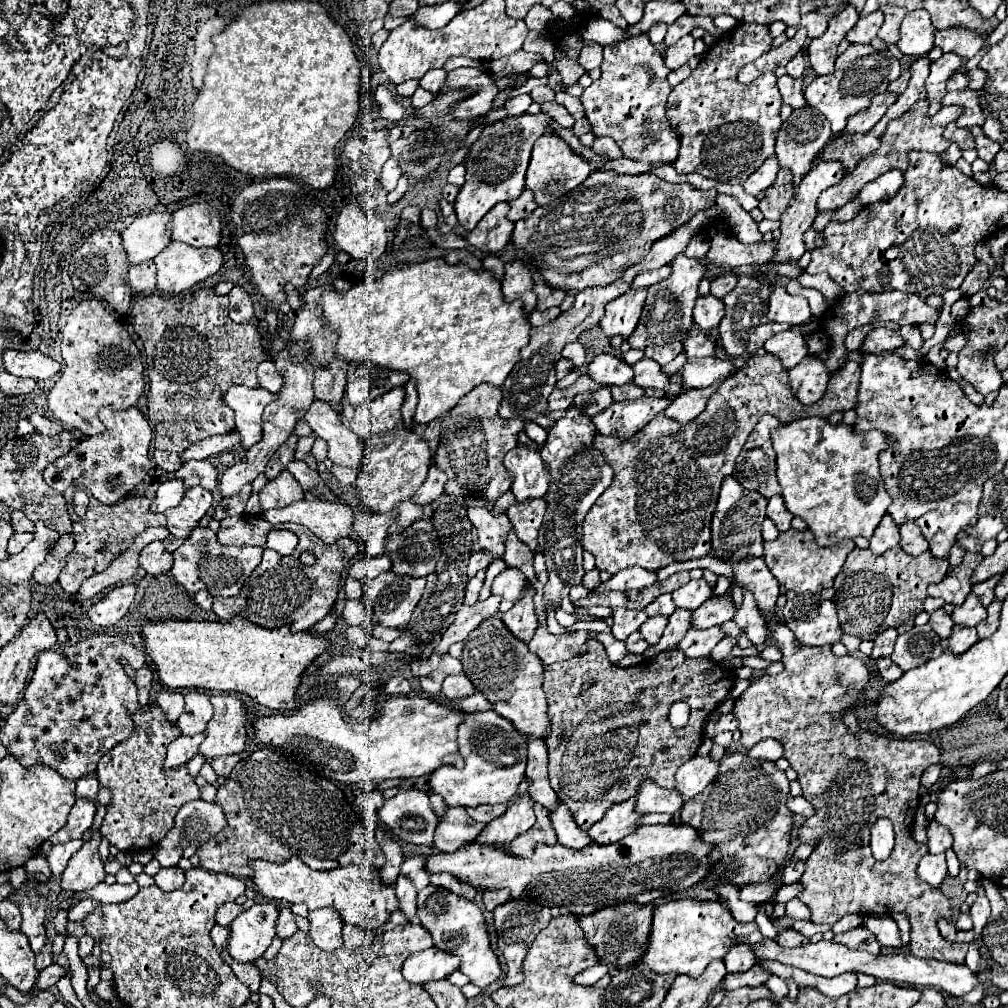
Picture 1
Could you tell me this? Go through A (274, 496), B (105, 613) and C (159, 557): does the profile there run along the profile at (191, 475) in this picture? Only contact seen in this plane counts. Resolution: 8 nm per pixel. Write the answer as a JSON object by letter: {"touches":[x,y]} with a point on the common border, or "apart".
{"A":"apart","B":"apart","C":"apart"}

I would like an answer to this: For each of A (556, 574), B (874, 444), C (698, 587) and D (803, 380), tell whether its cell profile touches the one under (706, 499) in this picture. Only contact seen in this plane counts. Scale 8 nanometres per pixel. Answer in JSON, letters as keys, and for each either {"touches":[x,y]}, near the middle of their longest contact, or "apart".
{"A":{"touches":[598,496]},"B":{"touches":[804,417]},"C":"apart","D":{"touches":[796,396]}}

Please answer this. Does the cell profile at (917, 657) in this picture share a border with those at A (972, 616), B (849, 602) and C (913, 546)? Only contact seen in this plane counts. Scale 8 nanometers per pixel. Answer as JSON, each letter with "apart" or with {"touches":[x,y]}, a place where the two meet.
{"A":"apart","B":{"touches":[908,630]},"C":"apart"}

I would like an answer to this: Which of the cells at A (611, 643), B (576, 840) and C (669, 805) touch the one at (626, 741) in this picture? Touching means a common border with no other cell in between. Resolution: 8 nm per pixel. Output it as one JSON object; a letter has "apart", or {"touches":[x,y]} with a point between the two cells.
{"A":{"touches":[604,649]},"B":{"touches":[573,817]},"C":{"touches":[654,783]}}

